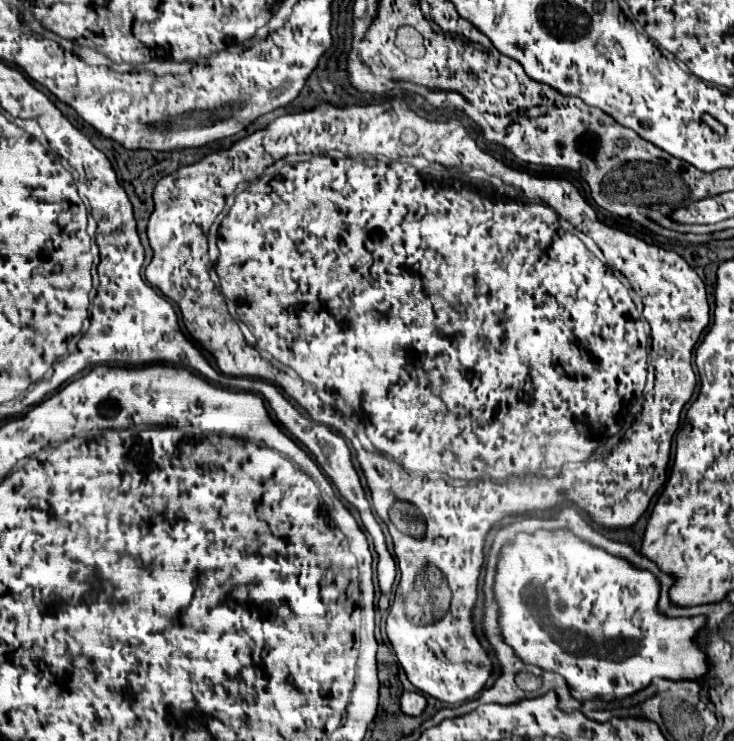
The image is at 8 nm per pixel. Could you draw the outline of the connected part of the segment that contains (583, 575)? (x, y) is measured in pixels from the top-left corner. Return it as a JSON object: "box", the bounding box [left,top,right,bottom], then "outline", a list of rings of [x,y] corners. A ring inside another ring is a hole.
{"box":[494,529,708,702],"outline":[[[567,529],[556,530],[554,532],[537,530],[526,538],[526,534],[518,534],[516,542],[506,544],[500,554],[498,554],[498,564],[496,564],[496,584],[494,584],[494,598],[498,604],[498,628],[500,628],[500,636],[502,640],[514,650],[514,654],[524,662],[524,664],[532,664],[542,668],[544,672],[556,672],[560,674],[568,688],[572,698],[586,702],[586,700],[614,700],[614,698],[626,698],[636,694],[638,690],[646,688],[654,678],[666,678],[666,680],[700,680],[708,670],[708,656],[704,652],[704,644],[698,642],[698,636],[706,630],[706,618],[704,616],[692,616],[692,618],[668,618],[664,614],[660,614],[658,610],[658,598],[660,598],[660,582],[656,580],[654,574],[650,574],[648,570],[640,570],[634,564],[630,564],[624,558],[612,556],[602,548],[596,548],[592,544],[586,544],[584,540],[577,538],[571,531]],[[524,552],[532,552],[530,560],[524,562]]]}

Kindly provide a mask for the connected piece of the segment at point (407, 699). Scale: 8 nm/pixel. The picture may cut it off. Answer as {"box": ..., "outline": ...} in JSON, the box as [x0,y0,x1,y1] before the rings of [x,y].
{"box":[400,692,426,716],"outline":[[[404,692],[400,696],[400,710],[406,716],[420,716],[426,708],[426,698],[420,692]]]}

